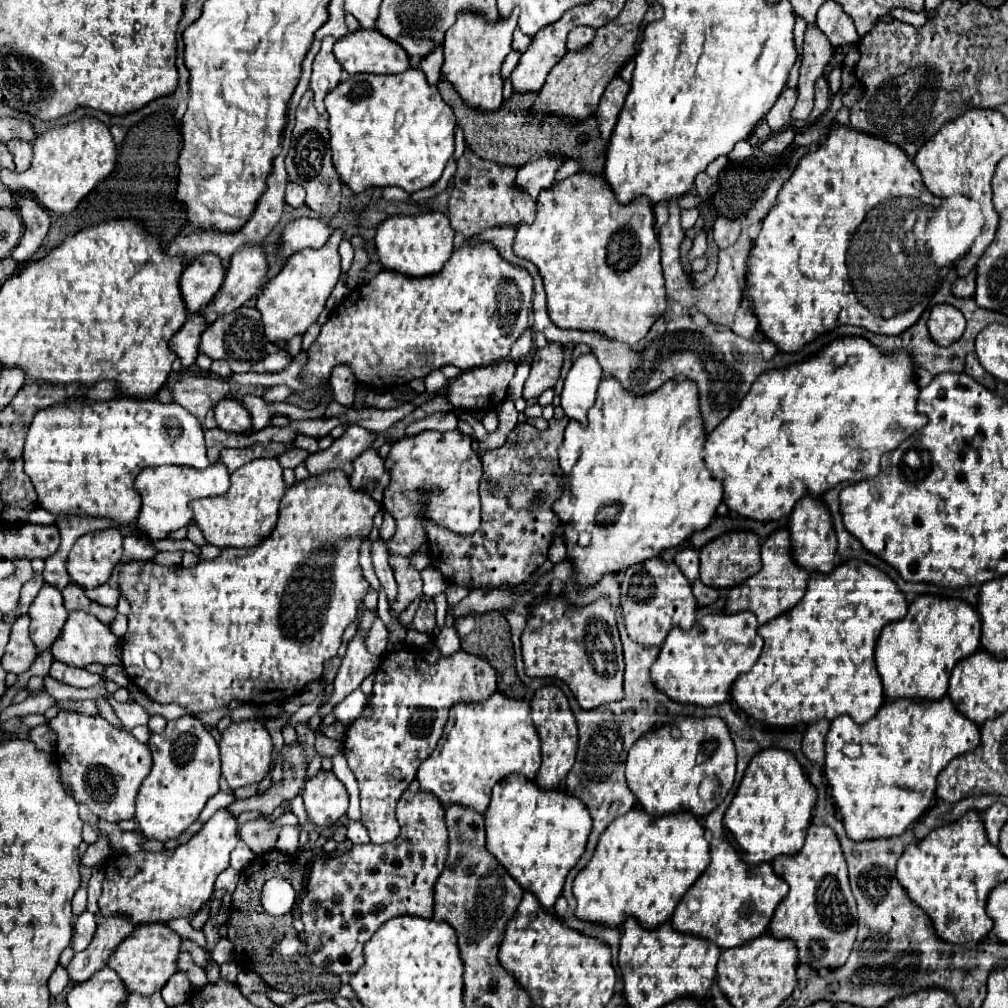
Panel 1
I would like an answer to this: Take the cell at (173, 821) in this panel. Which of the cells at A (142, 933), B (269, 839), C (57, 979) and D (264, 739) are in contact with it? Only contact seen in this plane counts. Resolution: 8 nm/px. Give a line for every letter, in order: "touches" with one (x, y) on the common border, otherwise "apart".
A: apart
B: apart
C: apart
D: touches (220, 758)

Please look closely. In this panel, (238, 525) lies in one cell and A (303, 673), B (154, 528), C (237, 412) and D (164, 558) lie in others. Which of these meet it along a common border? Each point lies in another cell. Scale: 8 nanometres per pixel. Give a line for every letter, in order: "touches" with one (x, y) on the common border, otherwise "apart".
A: touches (265, 537)
B: touches (208, 497)
C: apart
D: apart

